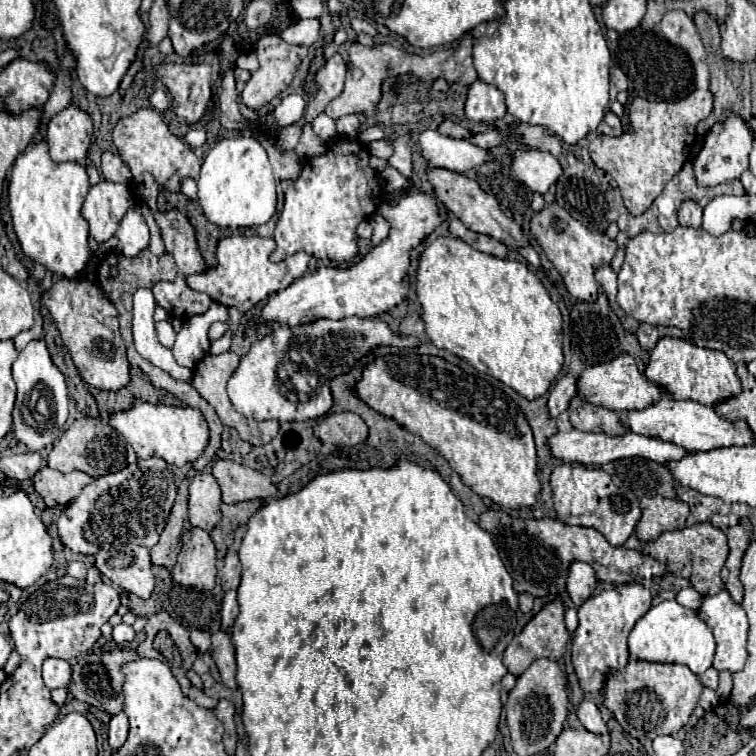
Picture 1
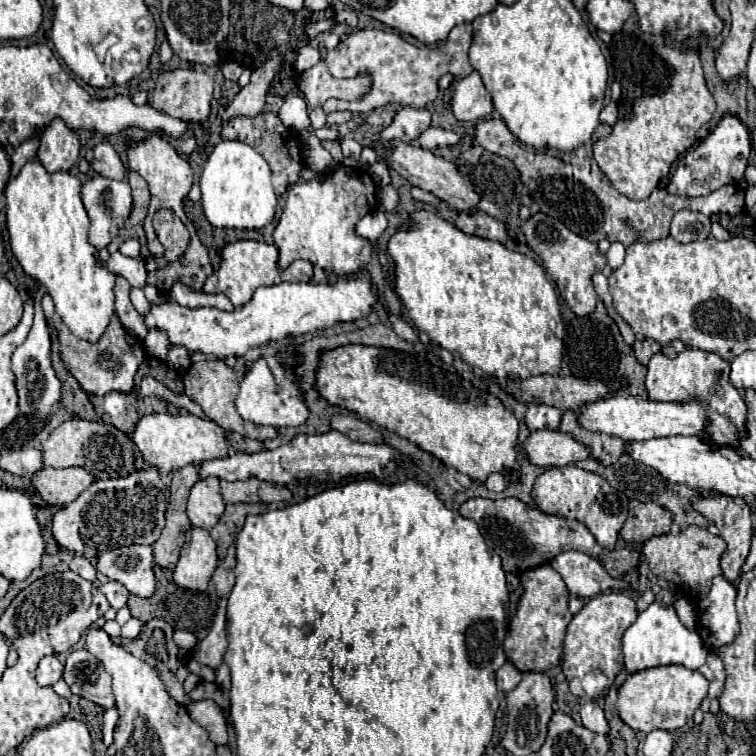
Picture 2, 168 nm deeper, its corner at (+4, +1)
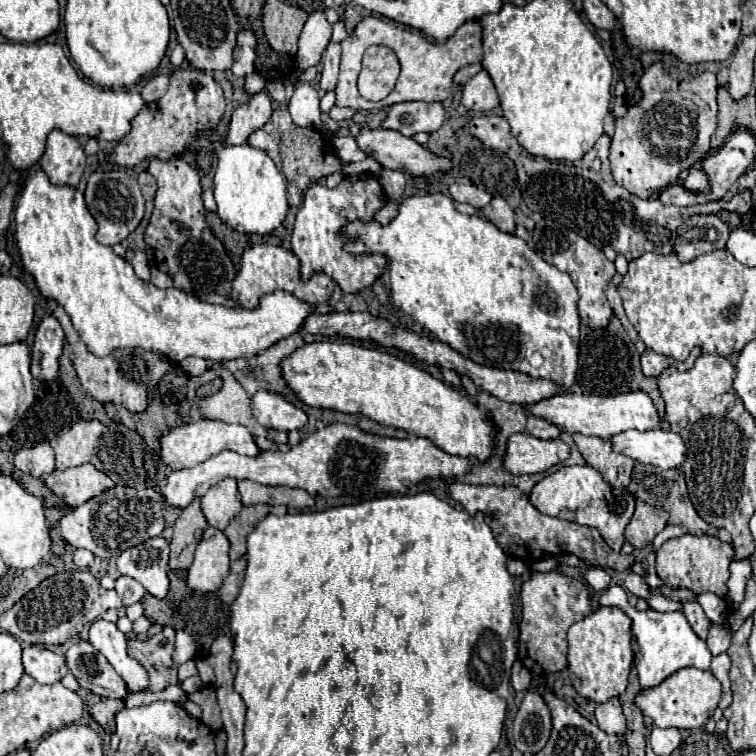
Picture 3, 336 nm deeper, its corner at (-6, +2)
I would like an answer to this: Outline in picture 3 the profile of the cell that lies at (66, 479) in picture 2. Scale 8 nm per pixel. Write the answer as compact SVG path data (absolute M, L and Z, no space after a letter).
M81 464L67 470L55 470L45 478L45 484L55 492L67 506L75 508L101 494L107 488L113 488L113 480L99 472L91 464Z

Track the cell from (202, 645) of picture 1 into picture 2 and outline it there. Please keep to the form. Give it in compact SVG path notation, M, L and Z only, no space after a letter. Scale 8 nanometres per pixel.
M175 631L175 633L173 633L173 641L177 643L177 647L181 647L181 649L187 651L187 653L189 653L189 651L195 647L195 643L197 643L195 635L189 633L189 631Z

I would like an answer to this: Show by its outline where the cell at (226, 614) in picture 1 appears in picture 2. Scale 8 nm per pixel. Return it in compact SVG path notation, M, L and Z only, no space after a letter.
M221 599L219 611L215 615L213 627L209 635L195 645L191 651L191 657L199 661L199 665L207 665L211 669L217 669L223 663L223 653L227 649L227 635L225 635L225 603L227 599Z

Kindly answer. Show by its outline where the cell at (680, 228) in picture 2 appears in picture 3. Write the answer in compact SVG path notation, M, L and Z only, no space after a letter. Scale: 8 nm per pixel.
M689 216L679 228L675 238L675 252L681 262L689 262L699 254L707 254L717 248L725 248L729 236L727 224L715 216Z

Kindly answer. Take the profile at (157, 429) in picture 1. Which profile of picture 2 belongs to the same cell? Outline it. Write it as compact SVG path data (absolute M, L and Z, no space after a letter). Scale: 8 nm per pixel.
M167 413L145 415L135 427L133 443L143 453L143 459L155 469L159 469L161 477L185 465L203 463L207 459L217 459L217 457L227 457L231 447L227 439L227 431L219 427L217 423L195 417L195 415L167 415Z

